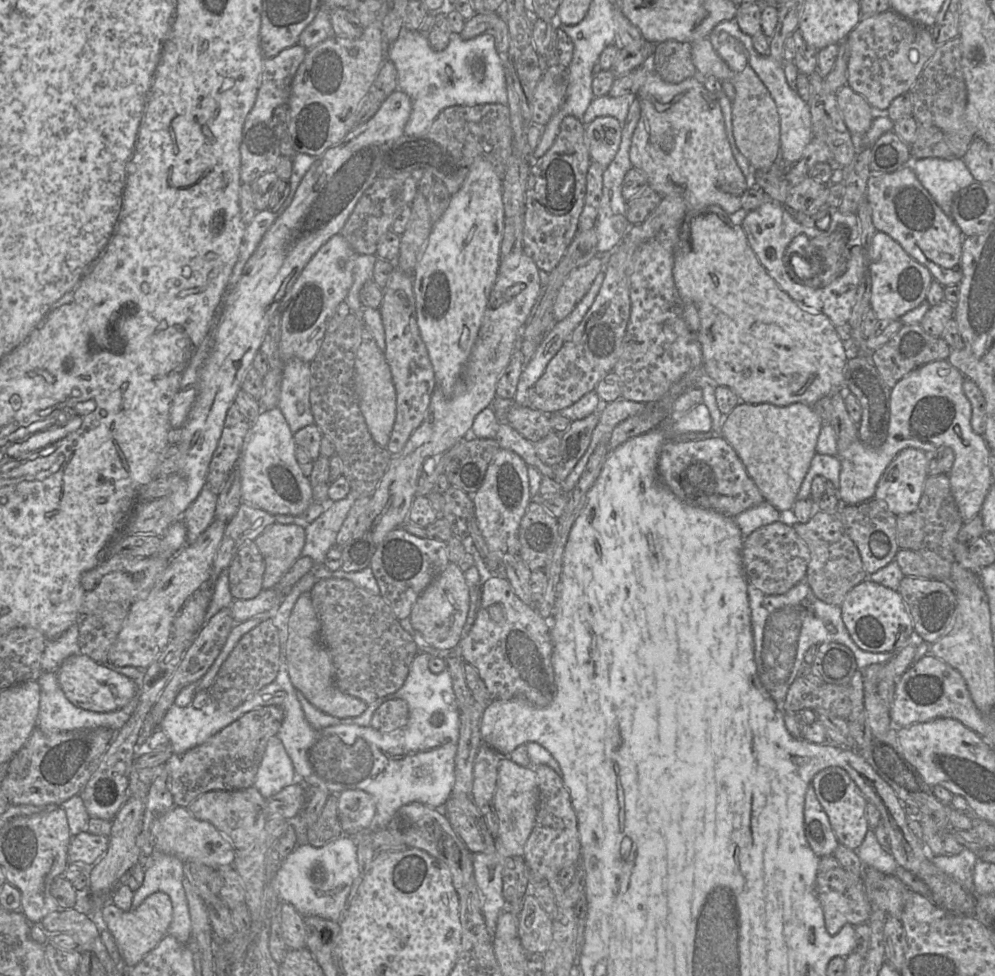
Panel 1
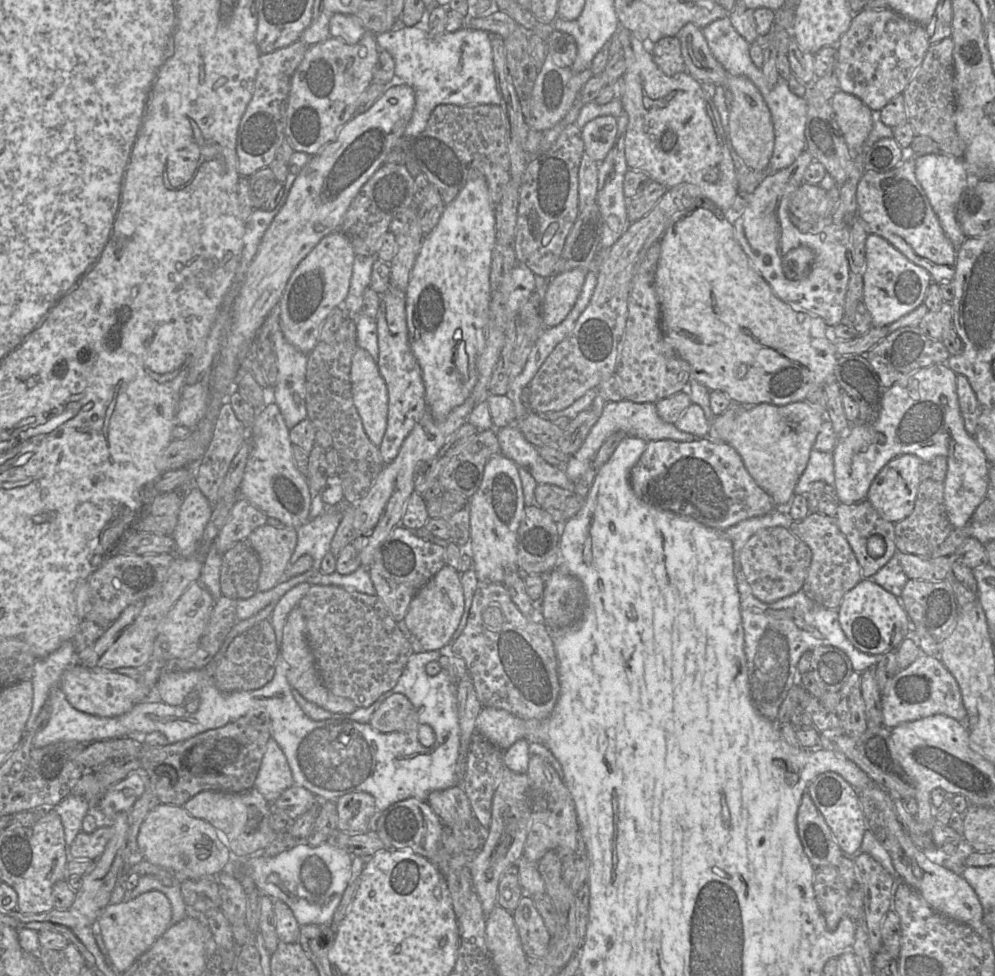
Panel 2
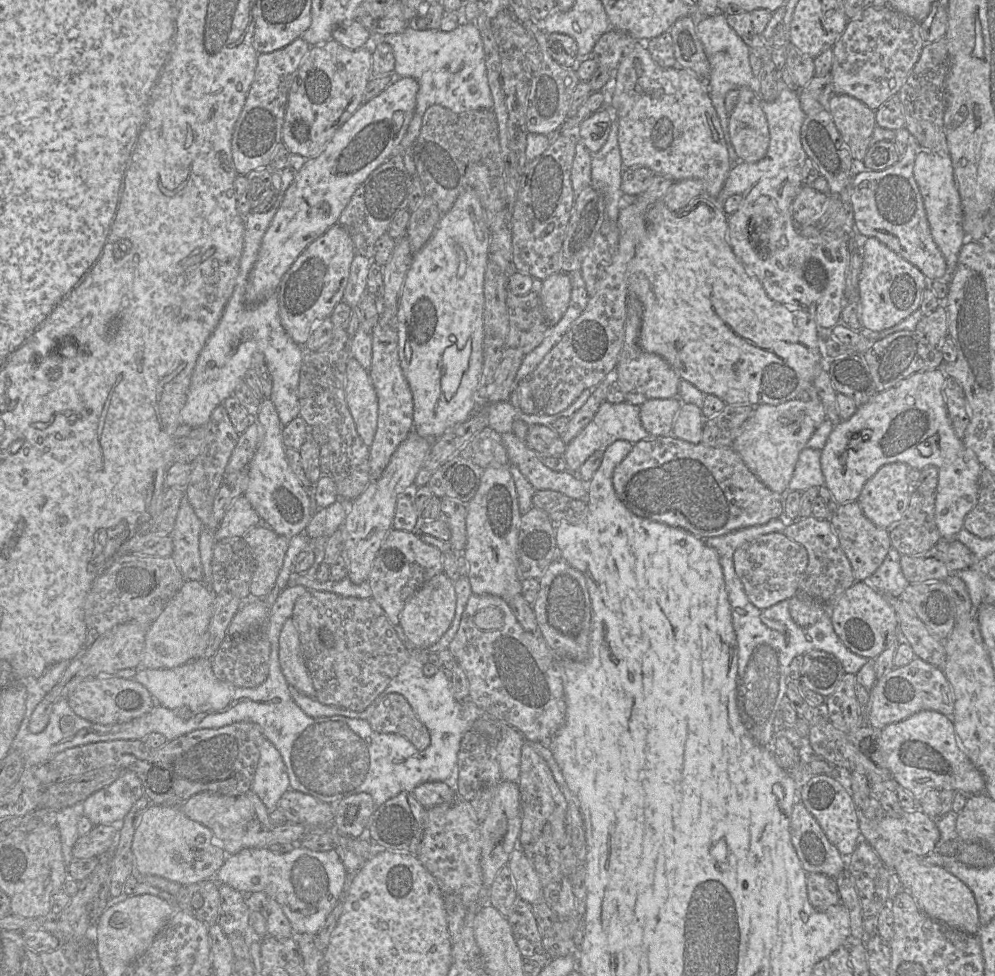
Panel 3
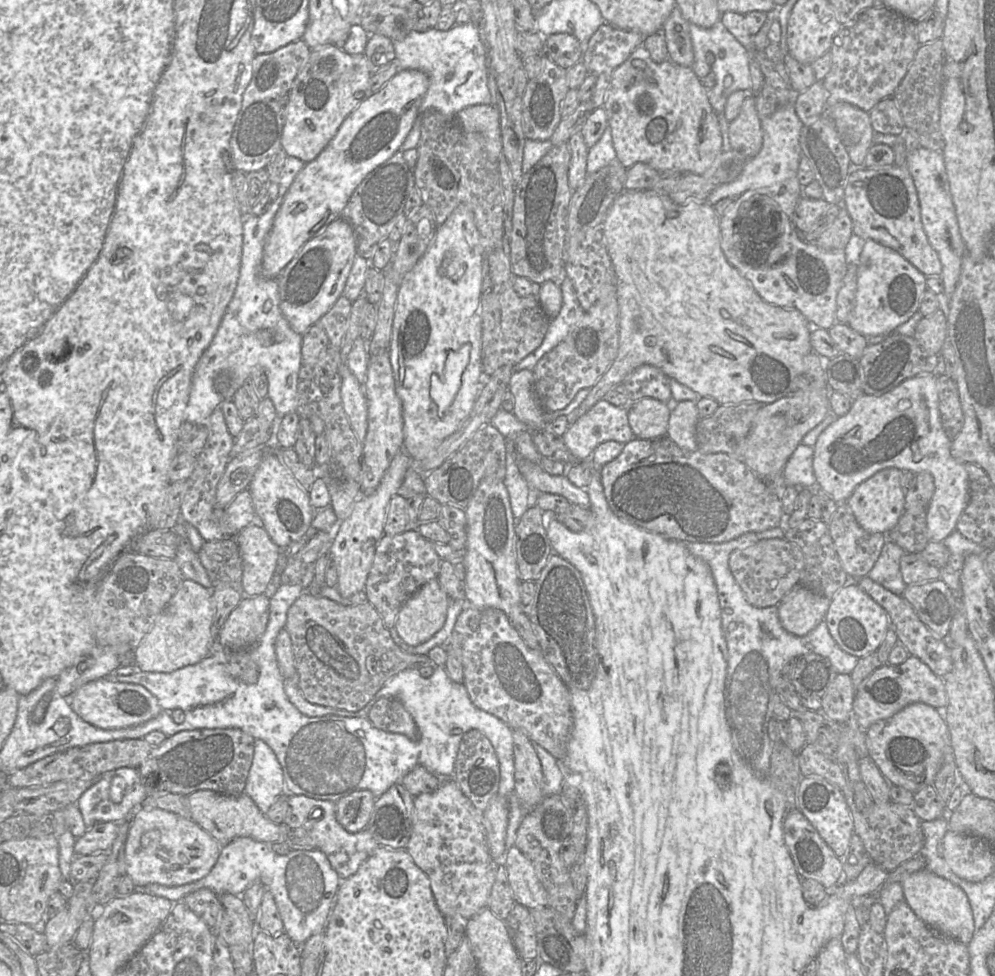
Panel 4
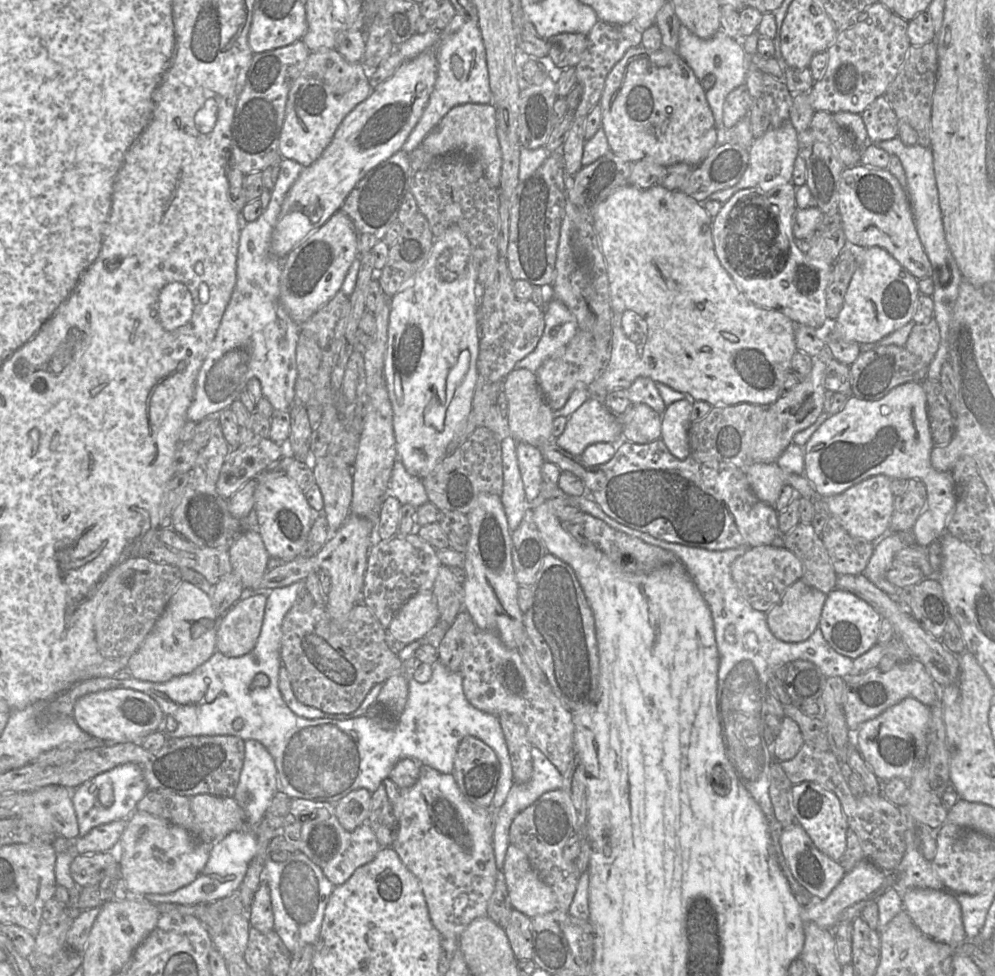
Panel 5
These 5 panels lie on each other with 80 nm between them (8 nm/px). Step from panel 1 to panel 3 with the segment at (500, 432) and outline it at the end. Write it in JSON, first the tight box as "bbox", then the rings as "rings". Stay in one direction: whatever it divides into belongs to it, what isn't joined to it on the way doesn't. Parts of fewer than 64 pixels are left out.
{"bbox":[501,432,587,503],"rings":[[[513,432],[501,434],[501,438],[510,465],[520,470],[535,491],[552,490],[587,503],[587,485],[578,478],[576,473],[549,469],[526,441],[517,438]]]}

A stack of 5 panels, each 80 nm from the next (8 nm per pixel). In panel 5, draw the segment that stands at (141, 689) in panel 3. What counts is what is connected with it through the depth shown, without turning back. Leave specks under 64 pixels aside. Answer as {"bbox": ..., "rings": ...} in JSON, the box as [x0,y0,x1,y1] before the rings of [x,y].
{"bbox":[73,688,165,743],"rings":[[[117,688],[89,693],[79,698],[74,704],[73,718],[78,726],[92,737],[111,743],[142,743],[151,733],[156,732],[165,714],[159,704],[149,695],[130,688]]]}

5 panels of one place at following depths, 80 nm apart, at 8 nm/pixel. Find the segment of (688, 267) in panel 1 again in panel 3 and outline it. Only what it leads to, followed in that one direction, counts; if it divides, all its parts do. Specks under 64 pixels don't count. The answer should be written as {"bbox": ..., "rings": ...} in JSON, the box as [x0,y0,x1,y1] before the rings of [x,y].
{"bbox":[627,196,823,405],"rings":[[[707,196],[693,200],[688,206],[678,211],[665,211],[662,220],[656,226],[647,224],[647,235],[639,243],[634,257],[627,267],[630,294],[635,296],[643,306],[639,344],[646,352],[664,358],[682,380],[693,384],[705,395],[710,394],[720,398],[726,404],[778,405],[796,399],[804,388],[813,384],[815,376],[820,371],[823,361],[821,354],[823,332],[819,330],[814,318],[809,313],[789,308],[769,298],[761,282],[747,270],[733,252],[728,242],[727,231],[727,215],[723,208],[718,208],[713,199]]]}

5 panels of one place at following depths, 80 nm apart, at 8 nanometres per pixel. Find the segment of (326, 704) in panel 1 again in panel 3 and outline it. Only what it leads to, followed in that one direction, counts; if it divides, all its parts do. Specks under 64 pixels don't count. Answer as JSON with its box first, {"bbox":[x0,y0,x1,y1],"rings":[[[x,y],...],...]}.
{"bbox":[278,617,315,698],"rings":[[[291,617],[284,622],[279,634],[278,657],[288,684],[314,698],[315,689],[302,656],[299,633]]]}

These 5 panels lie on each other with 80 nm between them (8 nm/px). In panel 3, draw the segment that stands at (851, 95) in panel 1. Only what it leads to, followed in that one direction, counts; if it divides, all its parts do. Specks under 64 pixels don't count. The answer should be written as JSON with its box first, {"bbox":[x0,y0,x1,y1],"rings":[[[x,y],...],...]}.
{"bbox":[828,94,876,162],"rings":[[[834,94],[828,110],[853,159],[862,162],[876,125],[875,111],[846,94]]]}

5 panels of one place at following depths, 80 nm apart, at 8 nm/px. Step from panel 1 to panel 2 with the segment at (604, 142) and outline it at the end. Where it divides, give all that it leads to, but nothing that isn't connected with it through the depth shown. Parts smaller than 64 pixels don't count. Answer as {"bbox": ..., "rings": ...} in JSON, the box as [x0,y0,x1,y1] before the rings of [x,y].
{"bbox":[582,115,617,162],"rings":[[[612,115],[596,117],[582,128],[585,152],[596,162],[602,162],[617,137],[617,118]]]}

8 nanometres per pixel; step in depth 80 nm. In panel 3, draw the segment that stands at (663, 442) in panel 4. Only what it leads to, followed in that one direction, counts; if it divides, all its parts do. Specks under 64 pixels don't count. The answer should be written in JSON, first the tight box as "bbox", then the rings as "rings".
{"bbox":[613,435,783,539],"rings":[[[672,435],[649,438],[633,444],[630,453],[615,468],[613,488],[619,501],[635,516],[685,530],[700,539],[765,524],[783,516],[783,496],[761,482],[733,448],[692,444]]]}

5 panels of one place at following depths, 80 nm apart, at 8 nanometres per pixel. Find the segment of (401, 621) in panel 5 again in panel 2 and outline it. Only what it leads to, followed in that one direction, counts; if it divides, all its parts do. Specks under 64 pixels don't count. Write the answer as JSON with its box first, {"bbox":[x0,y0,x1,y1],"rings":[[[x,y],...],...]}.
{"bbox":[404,565,464,651],"rings":[[[448,565],[438,571],[412,598],[404,622],[425,651],[440,650],[449,645],[464,611],[460,574]]]}

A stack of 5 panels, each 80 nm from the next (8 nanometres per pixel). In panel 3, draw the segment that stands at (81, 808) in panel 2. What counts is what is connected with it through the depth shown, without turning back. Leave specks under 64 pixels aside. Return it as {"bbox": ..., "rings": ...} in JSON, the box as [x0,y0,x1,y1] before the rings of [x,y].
{"bbox":[56,802,84,867],"rings":[[[82,802],[57,811],[56,826],[60,832],[62,855],[67,867],[74,859],[72,849],[79,837],[77,825],[79,818],[84,814],[83,811]]]}

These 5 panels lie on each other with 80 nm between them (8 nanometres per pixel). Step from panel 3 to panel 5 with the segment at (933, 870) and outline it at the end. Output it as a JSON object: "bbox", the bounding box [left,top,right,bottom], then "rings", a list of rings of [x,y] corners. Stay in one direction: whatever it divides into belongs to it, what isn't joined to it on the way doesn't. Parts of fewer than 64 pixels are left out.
{"bbox":[903,888,967,946],"rings":[[[911,888],[903,895],[904,910],[914,924],[935,941],[958,946],[967,940],[962,913],[956,897],[948,891],[929,888]]]}

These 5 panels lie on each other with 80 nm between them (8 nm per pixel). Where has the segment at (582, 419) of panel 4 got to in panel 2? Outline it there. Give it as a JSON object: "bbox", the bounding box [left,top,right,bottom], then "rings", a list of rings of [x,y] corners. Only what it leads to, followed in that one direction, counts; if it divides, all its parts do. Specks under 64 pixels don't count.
{"bbox":[565,399,702,482],"rings":[[[625,399],[618,402],[607,402],[599,419],[591,428],[579,450],[567,459],[565,473],[568,478],[576,482],[591,466],[595,454],[603,443],[613,433],[618,431],[624,431],[628,437],[637,437],[646,441],[673,440],[677,442],[691,442],[696,439],[702,439],[678,430],[675,424],[663,421],[657,413],[655,403],[634,403]]]}

